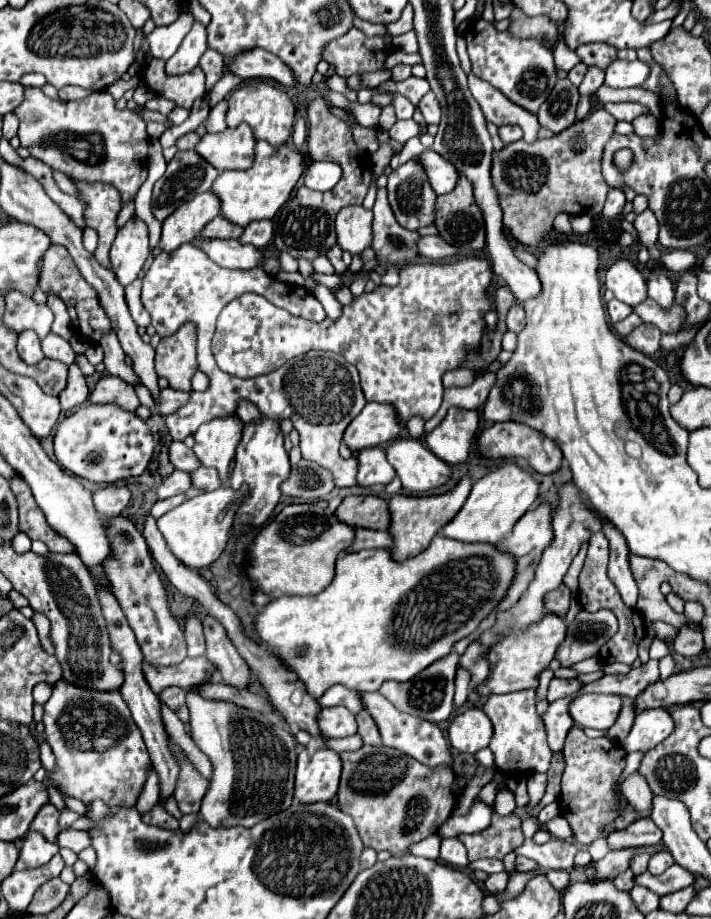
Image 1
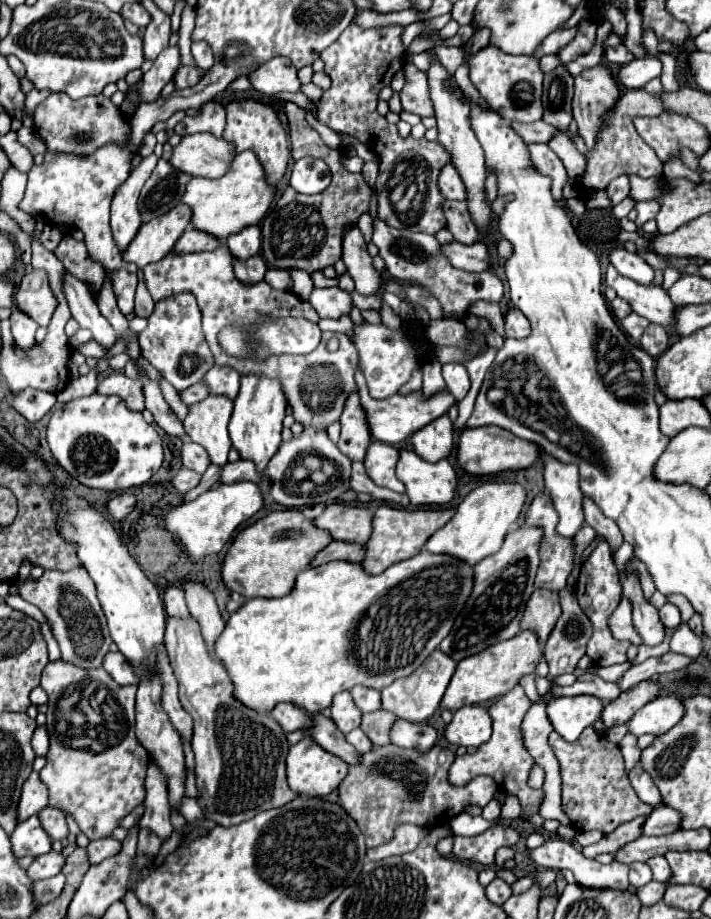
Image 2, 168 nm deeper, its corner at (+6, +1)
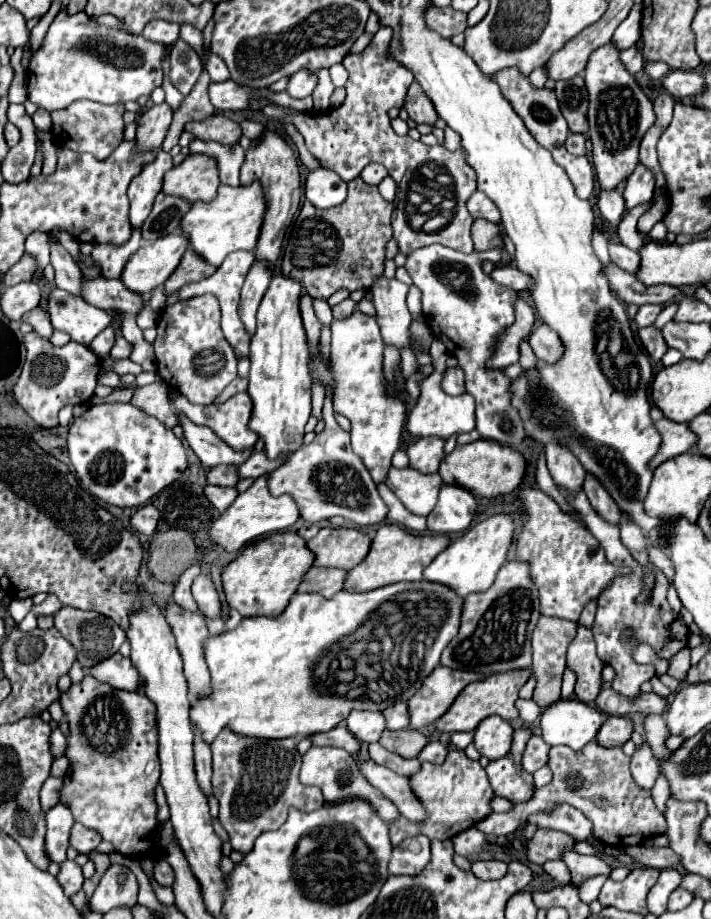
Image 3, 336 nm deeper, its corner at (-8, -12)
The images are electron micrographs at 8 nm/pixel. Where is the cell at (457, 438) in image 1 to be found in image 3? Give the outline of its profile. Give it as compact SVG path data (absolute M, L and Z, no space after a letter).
M417 438L411 446L407 446L405 454L409 456L409 466L423 472L433 474L439 470L439 464L443 460L443 438Z

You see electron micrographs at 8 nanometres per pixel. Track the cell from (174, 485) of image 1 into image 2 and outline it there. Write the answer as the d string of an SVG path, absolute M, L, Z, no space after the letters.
M181 469L181 471L171 479L171 483L173 483L173 487L175 487L179 493L187 493L189 489L193 489L193 487L199 483L199 479L201 479L199 473L189 471L189 469Z

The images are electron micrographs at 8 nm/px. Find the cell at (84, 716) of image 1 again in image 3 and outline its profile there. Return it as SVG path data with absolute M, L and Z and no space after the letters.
M89 676L81 684L73 684L67 692L63 692L59 702L71 728L71 738L67 744L67 756L71 766L65 774L61 800L67 800L67 804L71 804L75 822L97 830L103 840L111 842L123 856L139 858L155 852L155 786L159 782L155 704L143 692L115 690L109 684L99 684L97 680L91 680Z

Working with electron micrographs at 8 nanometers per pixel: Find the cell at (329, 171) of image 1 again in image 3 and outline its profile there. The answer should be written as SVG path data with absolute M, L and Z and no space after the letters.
M317 168L311 170L305 180L305 198L315 208L333 208L339 206L347 196L347 182L339 178L339 174Z

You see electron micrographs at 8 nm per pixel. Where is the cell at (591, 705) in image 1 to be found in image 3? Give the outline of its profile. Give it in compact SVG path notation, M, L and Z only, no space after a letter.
M577 698L557 700L541 714L543 740L549 746L565 744L579 750L597 736L603 722L605 716L591 704Z

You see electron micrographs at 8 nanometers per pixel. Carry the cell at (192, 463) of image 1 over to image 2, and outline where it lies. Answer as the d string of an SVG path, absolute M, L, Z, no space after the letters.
M183 441L181 463L183 463L185 469L197 471L199 475L203 475L205 469L211 465L209 457L205 455L205 449L201 445L197 445L197 443L191 443L191 441Z

